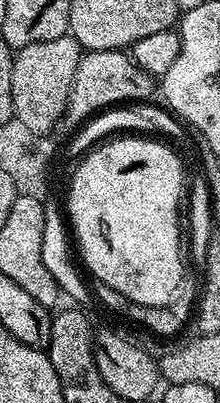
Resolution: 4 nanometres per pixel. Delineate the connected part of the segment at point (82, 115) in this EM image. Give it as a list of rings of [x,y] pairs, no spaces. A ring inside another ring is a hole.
[[[88,50],[77,64],[62,125],[78,127],[104,108],[111,108],[116,104],[131,104],[134,103],[131,102],[134,98],[147,98],[151,94],[151,82],[152,75],[136,66],[130,53],[123,50]]]

